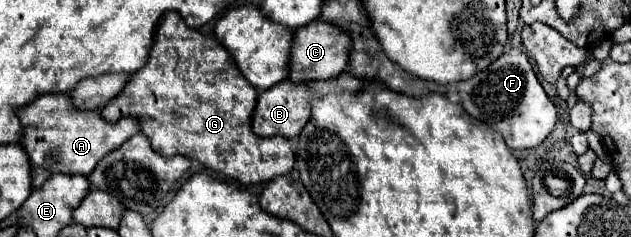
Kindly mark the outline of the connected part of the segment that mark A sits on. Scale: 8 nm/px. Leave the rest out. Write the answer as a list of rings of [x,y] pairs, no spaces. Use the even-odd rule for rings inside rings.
[[[46,93],[16,111],[20,125],[24,129],[20,145],[32,165],[32,189],[42,187],[42,183],[54,175],[90,175],[96,163],[118,149],[126,139],[136,135],[138,123],[134,117],[124,117],[118,123],[106,123],[98,111],[78,111],[72,107],[68,93]],[[52,157],[52,165],[48,161]]]

